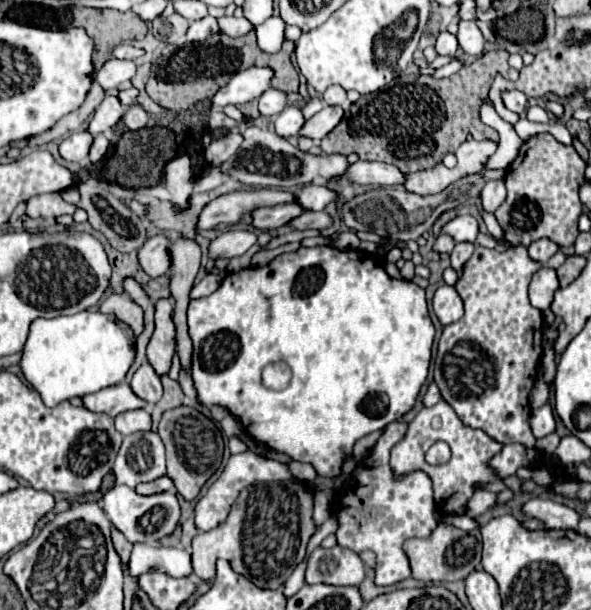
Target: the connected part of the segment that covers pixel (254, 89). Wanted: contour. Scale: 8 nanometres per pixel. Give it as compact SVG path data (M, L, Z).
M254 66L254 68L242 70L238 74L234 74L234 78L214 94L212 106L224 108L230 104L236 106L236 104L250 102L270 88L270 78L272 78L270 68L256 68Z

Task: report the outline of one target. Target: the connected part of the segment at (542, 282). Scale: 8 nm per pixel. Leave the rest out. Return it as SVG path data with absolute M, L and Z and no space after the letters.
M540 268L530 282L530 302L540 312L548 310L552 304L552 296L558 290L558 278L556 272L550 268Z

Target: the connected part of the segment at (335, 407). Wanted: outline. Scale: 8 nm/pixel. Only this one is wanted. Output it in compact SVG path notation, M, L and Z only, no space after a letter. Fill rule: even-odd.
M314 246L314 248L298 248L296 252L282 254L274 258L270 264L262 268L244 268L240 272L228 274L220 288L204 298L192 300L188 306L188 328L190 336L194 342L194 358L192 358L192 380L198 392L198 400L204 406L224 406L234 414L244 428L260 442L266 446L288 454L292 460L300 462L310 462L318 474L322 476L338 476L340 474L340 464L346 454L352 452L352 446L358 438L382 430L394 420L400 420L408 410L414 408L416 398L420 394L422 384L426 382L428 368L430 368L430 350L432 350L432 340L434 340L434 324L430 320L428 308L426 308L426 296L420 286L414 282L406 280L394 280L386 274L381 262L371 255L364 254L360 250L348 252L348 250L338 250L334 246ZM284 360L290 370L292 370L292 380L284 390L272 390L262 384L262 370L272 364Z

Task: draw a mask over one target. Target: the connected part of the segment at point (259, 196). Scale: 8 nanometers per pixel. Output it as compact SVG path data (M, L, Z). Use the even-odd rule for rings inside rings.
M270 188L226 192L202 208L198 216L198 228L210 230L216 228L218 224L236 224L242 214L248 214L258 206L272 206L280 202L294 202L294 194L290 190L270 190Z

